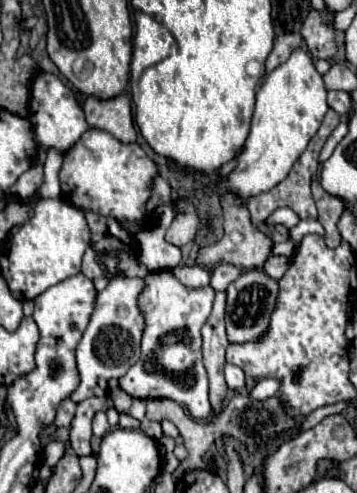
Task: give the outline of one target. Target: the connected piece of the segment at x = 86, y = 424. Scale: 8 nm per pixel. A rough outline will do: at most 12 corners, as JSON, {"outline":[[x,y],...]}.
{"outline":[[110,397],[78,403],[70,445],[76,455],[92,455],[92,417],[112,407]]}

